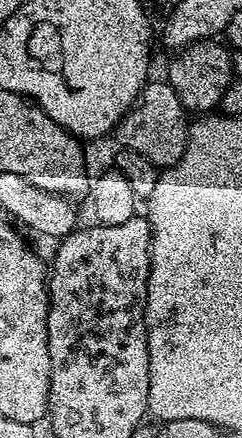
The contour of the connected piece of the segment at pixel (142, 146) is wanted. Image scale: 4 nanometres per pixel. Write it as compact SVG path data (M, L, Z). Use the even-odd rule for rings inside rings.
M147 82L138 102L118 122L116 136L118 135L119 144L117 146L140 153L140 157L148 157L148 161L152 161L155 167L165 169L176 165L180 157L184 157L186 142L190 136L188 112L169 82L154 82Z

